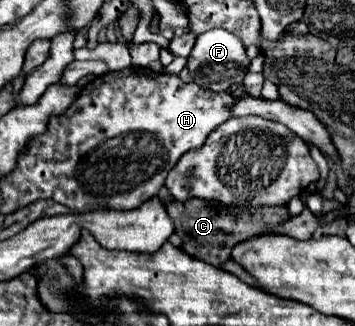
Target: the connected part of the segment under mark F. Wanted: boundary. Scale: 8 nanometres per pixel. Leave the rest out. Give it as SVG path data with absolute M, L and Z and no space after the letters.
M208 30L196 38L196 44L188 56L186 68L194 76L194 82L212 92L228 92L232 84L240 84L248 72L250 60L246 58L244 44L226 30Z

